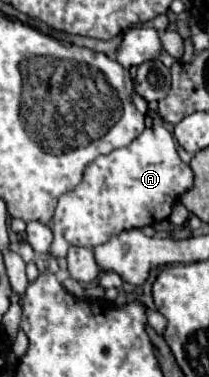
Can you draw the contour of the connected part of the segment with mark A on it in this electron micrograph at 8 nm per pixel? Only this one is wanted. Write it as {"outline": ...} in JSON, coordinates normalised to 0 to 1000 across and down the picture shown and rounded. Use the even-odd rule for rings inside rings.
{"outline":[[[732,329],[617,387],[550,393],[541,403],[455,419],[455,430],[416,440],[397,483],[282,525],[273,573],[244,584],[263,626],[244,674],[311,684],[340,653],[445,658],[464,647],[502,647],[531,626],[560,626],[589,610],[732,599],[809,578],[856,520],[914,504],[914,493],[923,451],[904,435],[866,430],[828,355],[789,334]]]}

